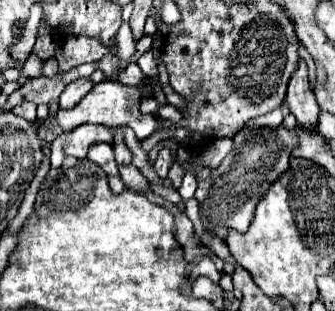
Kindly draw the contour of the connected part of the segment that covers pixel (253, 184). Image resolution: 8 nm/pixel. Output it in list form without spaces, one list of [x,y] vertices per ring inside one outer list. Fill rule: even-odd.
[[[248,127],[232,137],[232,151],[212,171],[210,179],[198,183],[196,201],[200,205],[202,227],[218,239],[226,239],[228,229],[246,233],[254,219],[258,199],[262,199],[268,187],[282,177],[290,167],[292,149],[298,145],[298,135],[288,127]]]

